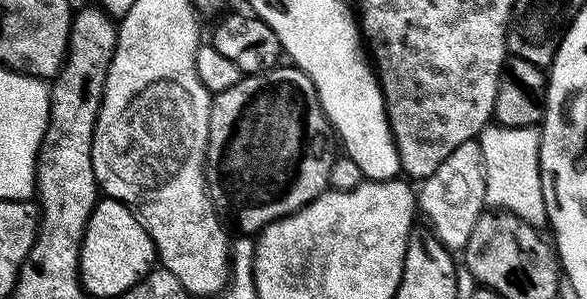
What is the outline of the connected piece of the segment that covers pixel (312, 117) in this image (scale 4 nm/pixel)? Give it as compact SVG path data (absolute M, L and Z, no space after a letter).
M279 64L274 67L272 70L267 70L265 74L247 74L236 84L232 84L232 88L224 88L224 92L213 95L212 101L210 103L210 127L208 128L208 146L207 146L207 156L206 156L206 185L209 187L210 198L214 202L214 207L218 211L219 215L226 216L230 214L230 218L235 222L236 225L242 229L241 233L246 236L257 235L263 228L270 222L274 222L278 218L287 218L289 214L295 214L300 208L307 206L313 198L319 198L320 195L326 193L328 187L331 185L330 182L330 169L334 166L334 150L330 147L330 138L332 134L332 127L330 122L326 118L325 112L322 110L322 105L318 99L318 93L316 88L312 84L312 80L308 75L304 73L303 70L298 69L297 66L293 64Z

